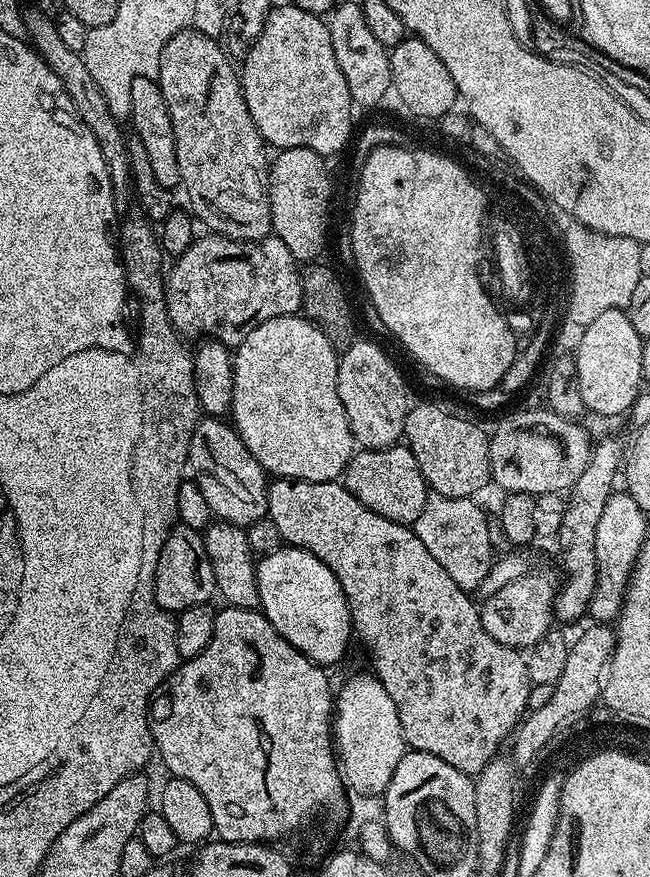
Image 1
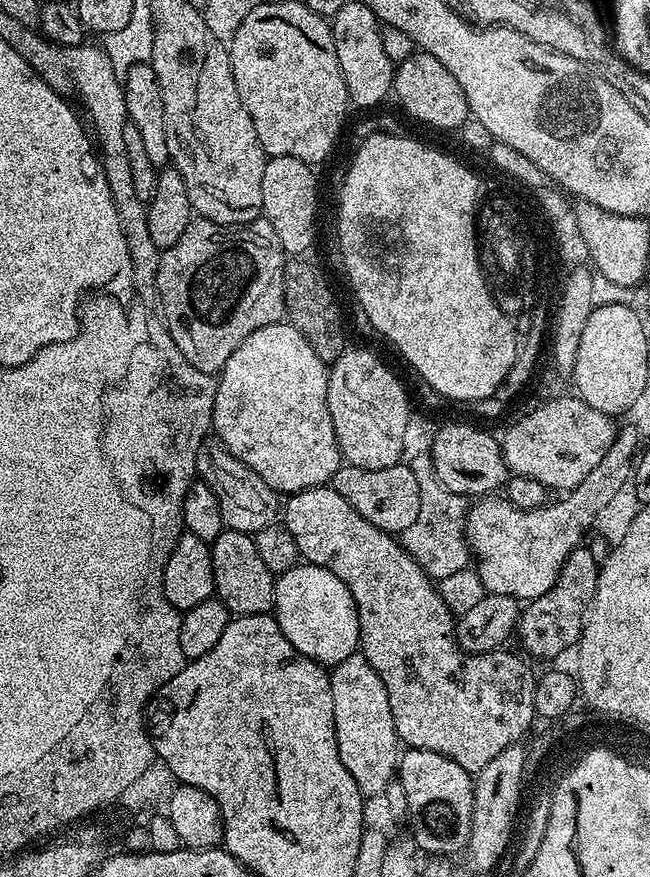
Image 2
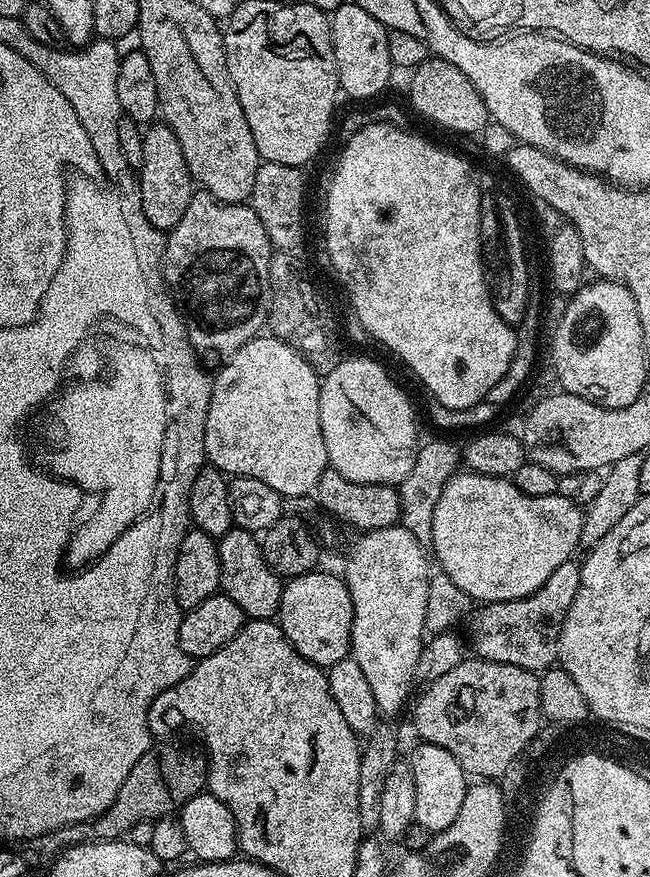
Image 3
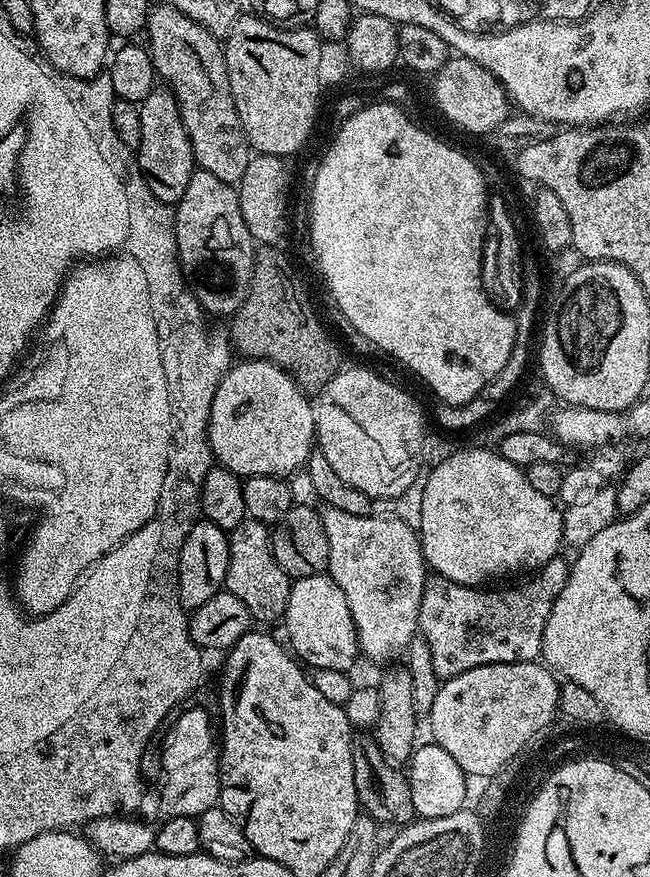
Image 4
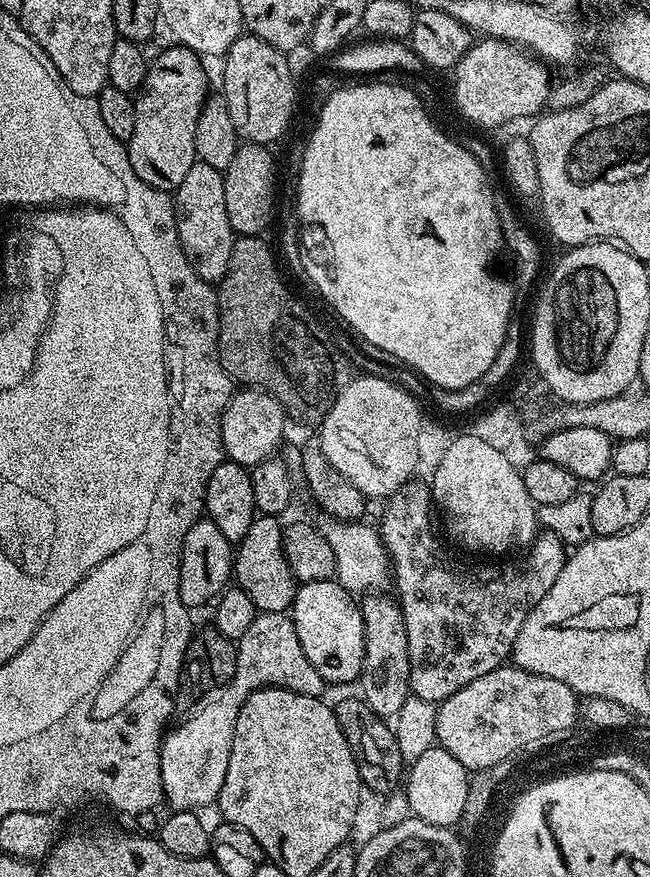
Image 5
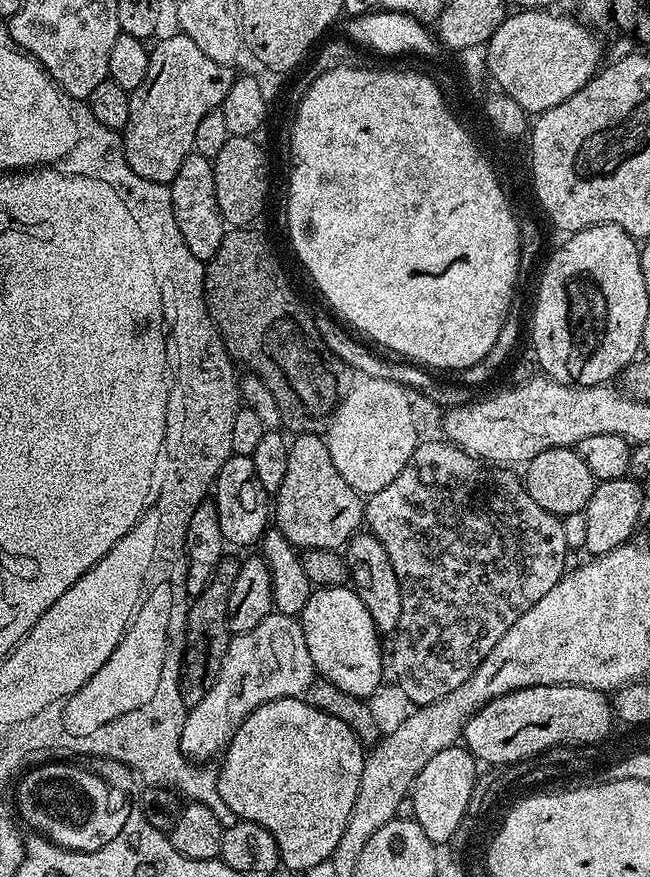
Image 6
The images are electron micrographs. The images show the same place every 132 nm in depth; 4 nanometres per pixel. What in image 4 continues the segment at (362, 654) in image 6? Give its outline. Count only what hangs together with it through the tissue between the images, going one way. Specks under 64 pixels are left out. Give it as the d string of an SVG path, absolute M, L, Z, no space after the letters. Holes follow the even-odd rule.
M330 575L302 576L292 580L290 602L284 611L282 624L288 627L287 643L291 651L309 669L348 672L355 666L358 645L354 618L346 604L345 594Z

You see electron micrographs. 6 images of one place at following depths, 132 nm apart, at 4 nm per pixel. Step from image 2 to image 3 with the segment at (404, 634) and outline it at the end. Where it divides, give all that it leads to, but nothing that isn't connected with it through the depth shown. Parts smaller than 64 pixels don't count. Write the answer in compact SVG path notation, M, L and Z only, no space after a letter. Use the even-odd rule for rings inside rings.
M466 658L458 666L454 666L454 670L450 670L450 674L442 674L438 678L427 681L423 685L424 693L416 700L416 705L412 708L412 724L416 727L416 732L420 735L419 739L425 744L433 744L434 746L442 746L442 750L446 750L450 754L454 754L454 758L458 758L458 766L462 766L462 770L469 777L476 777L480 774L501 772L502 763L506 762L520 748L520 743L528 739L528 735L534 730L542 727L542 717L540 714L540 682L537 673L527 672L525 668L518 666L510 666L509 664L499 664L498 662L490 662L479 658Z

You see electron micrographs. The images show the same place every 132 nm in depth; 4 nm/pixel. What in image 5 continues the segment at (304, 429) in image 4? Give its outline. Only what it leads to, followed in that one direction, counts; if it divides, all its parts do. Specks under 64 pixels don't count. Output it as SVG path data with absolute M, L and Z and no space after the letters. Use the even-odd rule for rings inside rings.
M259 390L237 391L222 414L222 446L225 457L249 470L258 462L273 459L286 440L284 424L286 425L284 408L271 394Z

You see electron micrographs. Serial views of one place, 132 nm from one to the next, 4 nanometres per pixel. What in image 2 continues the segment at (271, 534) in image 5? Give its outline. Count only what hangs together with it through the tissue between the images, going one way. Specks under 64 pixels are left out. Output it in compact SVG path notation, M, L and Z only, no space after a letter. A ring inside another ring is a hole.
M226 530L211 541L212 565L214 566L215 599L228 607L232 616L262 616L273 611L276 603L274 573L266 570L258 555L255 539L247 532Z

